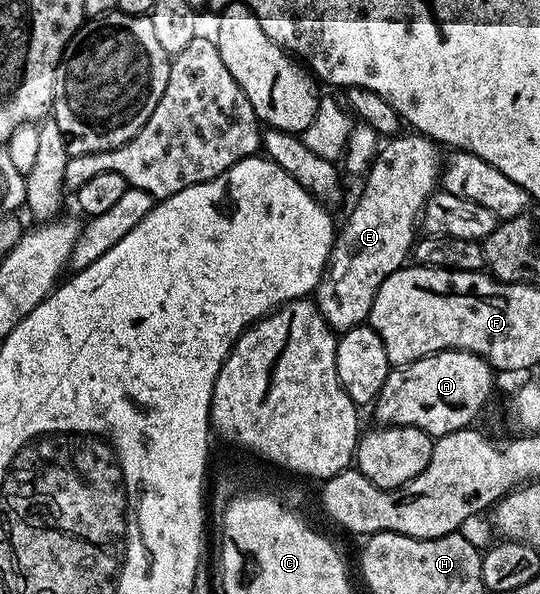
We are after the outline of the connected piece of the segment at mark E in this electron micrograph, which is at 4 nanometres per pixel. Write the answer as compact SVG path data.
M397 134L387 141L388 144L379 149L372 167L363 177L364 189L348 216L348 221L336 233L336 241L332 244L332 257L324 270L324 277L314 293L314 303L333 332L339 334L367 321L370 310L374 306L374 294L378 294L378 286L394 274L394 270L405 267L414 252L418 239L418 225L422 220L424 205L433 192L437 191L438 181L442 176L441 145L427 136L419 134Z

